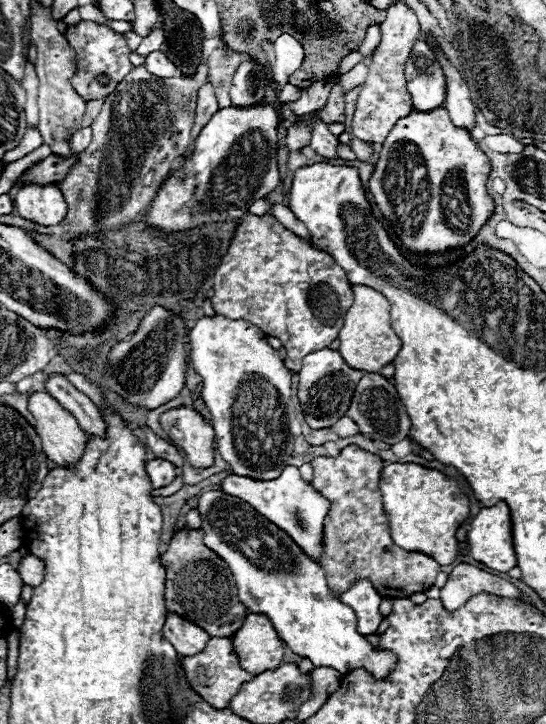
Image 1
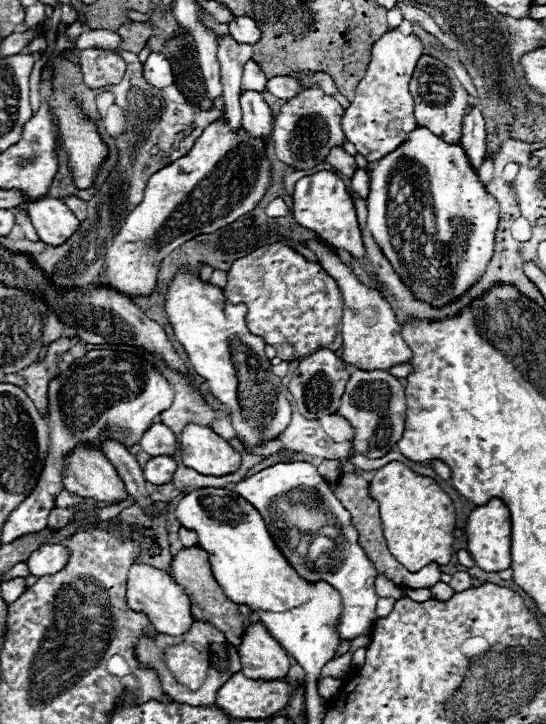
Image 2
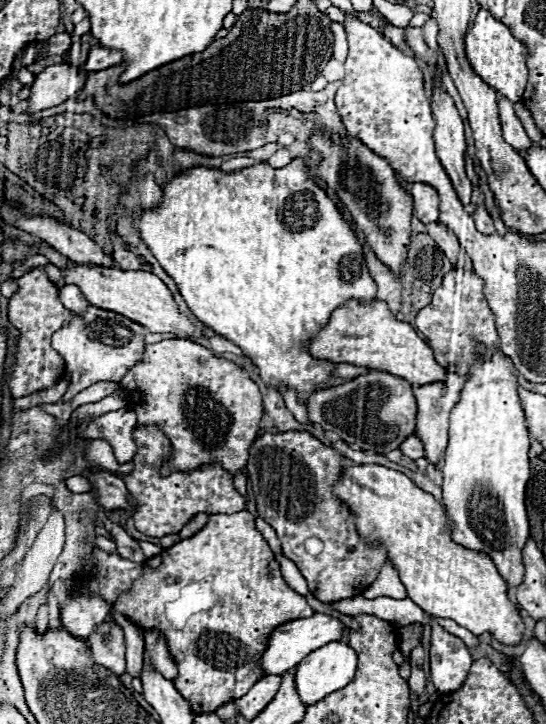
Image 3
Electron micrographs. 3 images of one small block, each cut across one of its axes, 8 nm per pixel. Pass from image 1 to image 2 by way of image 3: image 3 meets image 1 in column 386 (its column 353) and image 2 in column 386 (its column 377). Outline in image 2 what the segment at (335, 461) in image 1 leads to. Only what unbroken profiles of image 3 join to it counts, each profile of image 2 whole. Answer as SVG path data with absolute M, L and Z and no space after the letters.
M342 472L340 482L336 486L330 486L334 496L338 496L338 500L342 500L342 506L350 512L350 522L358 532L358 544L364 548L368 560L372 562L372 566L376 568L378 574L384 574L388 580L392 580L394 584L398 584L400 588L432 588L436 582L440 582L440 566L438 564L426 564L422 570L418 572L408 572L386 548L386 540L382 536L382 520L380 520L380 512L378 512L378 502L370 496L370 482L362 476L362 472L356 474L348 474Z

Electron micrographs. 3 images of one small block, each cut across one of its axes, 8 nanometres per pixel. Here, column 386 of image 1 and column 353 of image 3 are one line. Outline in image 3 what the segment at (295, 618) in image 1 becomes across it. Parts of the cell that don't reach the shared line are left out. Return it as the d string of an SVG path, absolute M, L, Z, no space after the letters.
M330 642L314 652L310 652L310 656L306 656L296 668L294 668L294 684L296 690L300 694L300 700L304 702L304 706L312 706L318 700L322 700L324 696L328 696L330 692L344 688L356 672L356 652L342 642Z

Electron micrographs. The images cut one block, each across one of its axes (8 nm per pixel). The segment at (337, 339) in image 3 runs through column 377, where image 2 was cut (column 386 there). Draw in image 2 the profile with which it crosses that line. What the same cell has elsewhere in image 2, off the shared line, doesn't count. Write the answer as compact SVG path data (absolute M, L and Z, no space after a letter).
M308 240L306 246L318 256L322 268L336 280L336 284L342 288L344 296L344 316L340 320L340 334L342 334L342 360L346 360L350 366L360 370L388 370L396 364L408 362L412 358L412 350L406 346L400 324L396 320L396 314L386 298L376 288L364 286L354 272L342 262L338 254L334 254L328 246L324 246L318 240Z

